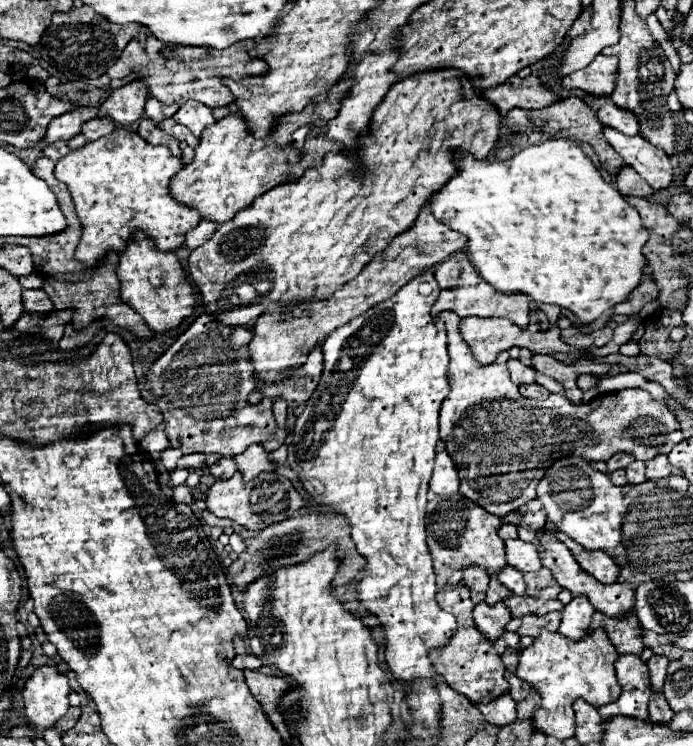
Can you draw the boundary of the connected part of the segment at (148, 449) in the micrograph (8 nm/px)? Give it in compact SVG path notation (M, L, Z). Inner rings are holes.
M155 428L153 432L149 432L149 434L141 440L139 448L141 448L145 454L149 454L149 458L159 460L159 454L161 454L165 448L169 448L169 440L167 440L167 436L163 434L163 428Z

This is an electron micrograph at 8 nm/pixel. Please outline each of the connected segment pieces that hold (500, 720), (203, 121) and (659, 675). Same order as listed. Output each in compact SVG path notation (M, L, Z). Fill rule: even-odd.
M503 694L501 698L493 700L491 704L479 704L477 708L485 716L485 720L489 720L489 724L497 724L499 728L505 726L505 724L511 724L513 720L517 720L515 702L511 700L509 694Z
M189 100L185 106L181 106L173 118L179 124L187 126L193 132L193 136L197 136L197 138L201 138L201 132L205 130L205 126L215 122L211 110L207 106L203 106L201 102L195 102L195 100Z
M653 656L647 662L647 666L649 666L649 682L651 682L651 690L653 692L661 692L663 690L667 664L669 664L669 660L665 656Z

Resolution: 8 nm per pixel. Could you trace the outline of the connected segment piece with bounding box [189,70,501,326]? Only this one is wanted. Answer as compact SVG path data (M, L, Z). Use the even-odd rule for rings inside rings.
M457 70L421 72L421 74L415 74L415 76L409 76L409 78L401 80L401 82L395 82L389 88L389 92L385 94L383 102L373 112L369 134L361 138L361 164L365 166L365 178L357 180L355 176L349 176L349 168L353 168L353 160L349 160L349 156L341 156L341 152L339 154L327 152L319 166L311 166L311 168L305 170L305 174L299 180L293 180L293 182L287 182L287 184L279 184L273 190L269 190L267 194L259 196L249 208L237 212L237 216L233 220L229 220L229 224L221 224L209 242L205 242L203 246L195 248L191 252L191 256L189 256L189 274L191 274L193 282L199 282L199 292L201 292L199 296L203 298L203 302L205 304L215 304L215 320L219 324L225 324L225 326L235 326L235 324L247 326L247 324L253 324L257 320L257 316L261 316L265 312L265 304L281 300L291 308L297 302L309 302L309 300L331 296L337 288L341 288L343 284L353 280L365 268L365 264L369 264L373 260L375 254L383 252L397 234L401 234L401 232L405 232L405 230L409 230L413 226L413 222L419 216L419 210L425 206L425 202L429 202L429 196L433 196L433 192L439 192L443 188L443 184L447 184L449 176L457 174L457 166L453 162L455 160L453 152L457 148L473 154L479 160L485 160L489 156L489 152L493 150L495 142L499 140L501 116L487 100L481 98L481 92L475 92L475 80L469 80L467 76L465 78L462 77L463 74L457 72Z

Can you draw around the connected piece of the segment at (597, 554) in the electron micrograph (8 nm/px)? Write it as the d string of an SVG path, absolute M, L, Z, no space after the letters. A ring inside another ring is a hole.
M555 532L555 536L557 536L557 540L561 540L571 550L571 554L579 562L579 566L585 572L589 572L591 576L595 576L599 582L613 584L617 580L619 566L615 564L615 560L609 554L605 554L601 550L591 550L589 552L589 550L581 548L577 542L569 540L569 536L565 536L563 532Z

